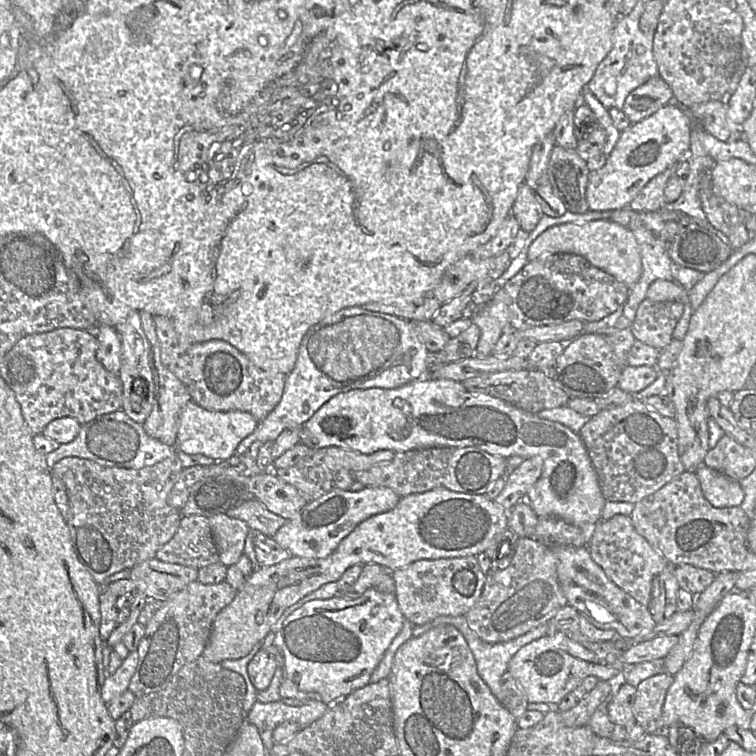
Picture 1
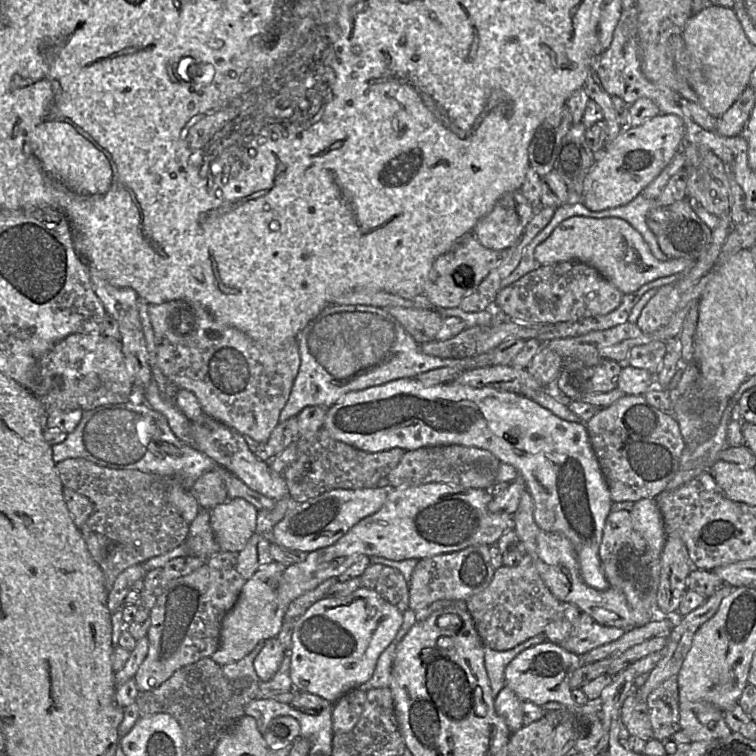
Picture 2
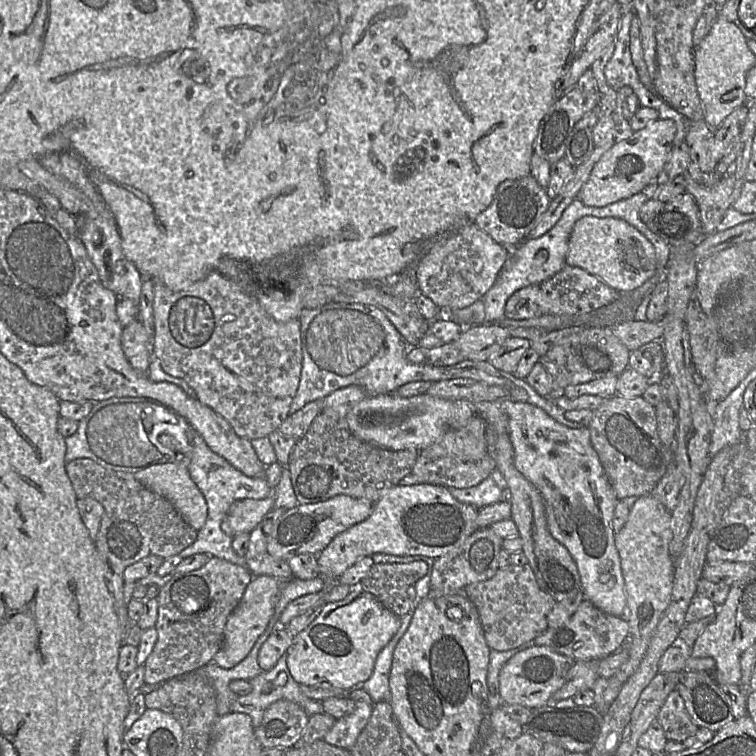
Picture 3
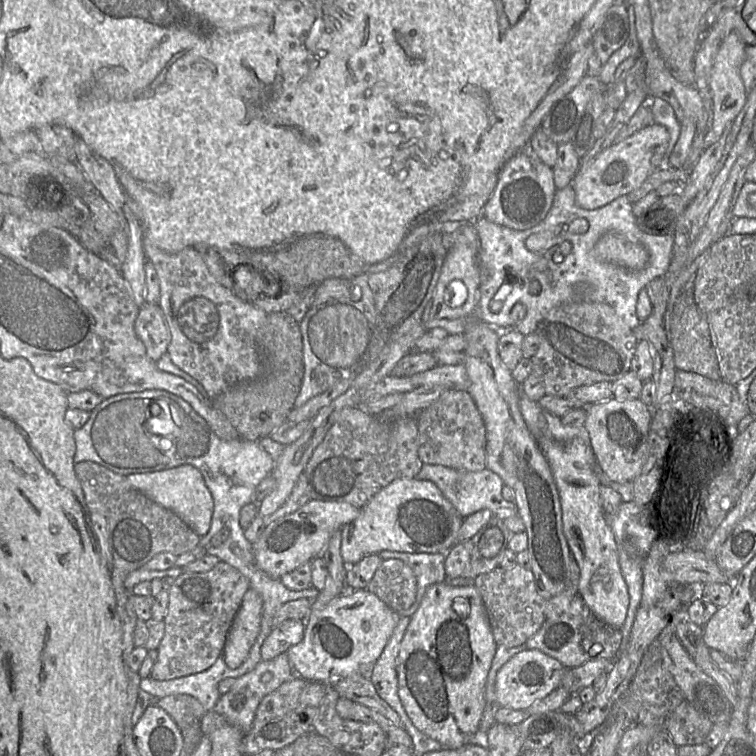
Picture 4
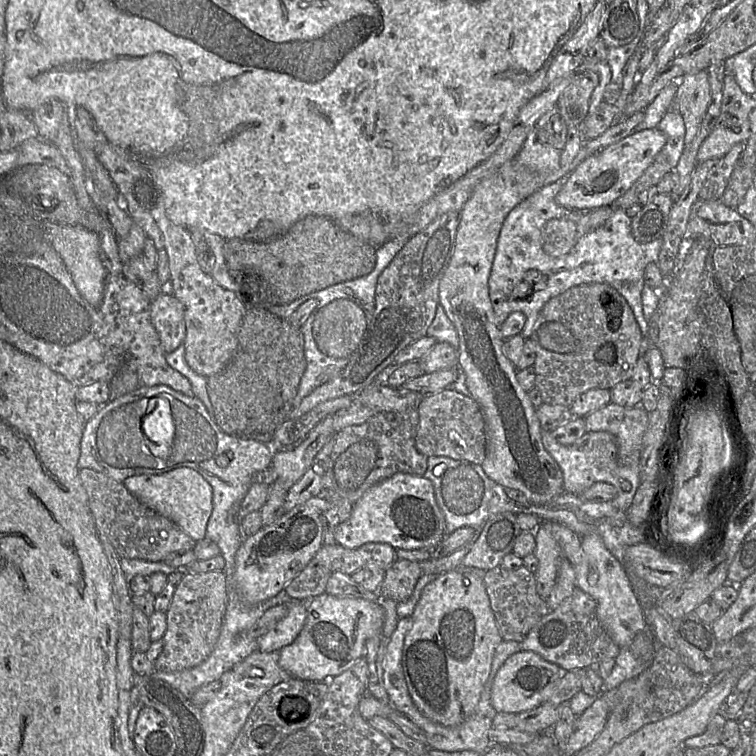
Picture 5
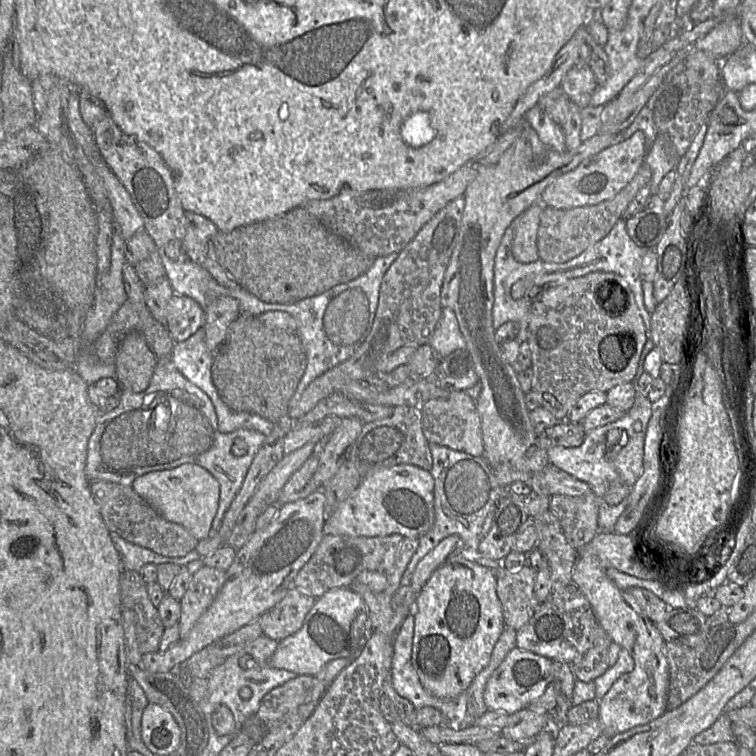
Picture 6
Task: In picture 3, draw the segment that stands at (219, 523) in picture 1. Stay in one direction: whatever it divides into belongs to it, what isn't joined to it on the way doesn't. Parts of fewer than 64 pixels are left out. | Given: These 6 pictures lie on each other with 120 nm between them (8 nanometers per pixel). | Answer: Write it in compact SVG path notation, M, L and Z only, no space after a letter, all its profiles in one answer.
M273 493L264 499L236 501L231 505L221 528L231 537L243 532L250 533L273 508Z

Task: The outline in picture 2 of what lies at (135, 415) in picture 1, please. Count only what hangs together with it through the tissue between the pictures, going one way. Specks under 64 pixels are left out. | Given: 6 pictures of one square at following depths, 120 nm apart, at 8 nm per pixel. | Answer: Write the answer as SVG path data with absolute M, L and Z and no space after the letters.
M91 275L91 282L106 310L107 316L112 317L118 324L122 352L134 386L134 393L131 393L129 400L132 402L141 402L144 398L143 393L151 382L151 370L148 364L146 343L137 308L138 295L132 288L112 286L96 275Z

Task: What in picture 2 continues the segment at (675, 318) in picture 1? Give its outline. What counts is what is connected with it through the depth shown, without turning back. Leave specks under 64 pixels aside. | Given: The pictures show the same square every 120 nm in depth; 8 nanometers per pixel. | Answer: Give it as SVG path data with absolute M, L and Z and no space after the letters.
M674 284L661 286L642 310L636 325L644 332L651 333L666 325L676 311L681 293Z

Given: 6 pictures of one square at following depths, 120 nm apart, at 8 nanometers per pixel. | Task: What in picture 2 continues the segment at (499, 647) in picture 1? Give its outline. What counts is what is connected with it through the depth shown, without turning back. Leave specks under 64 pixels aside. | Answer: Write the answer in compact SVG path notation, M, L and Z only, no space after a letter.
M544 633L538 634L525 642L505 651L493 650L484 645L484 662L493 698L496 698L505 686L507 665L523 650L546 641Z

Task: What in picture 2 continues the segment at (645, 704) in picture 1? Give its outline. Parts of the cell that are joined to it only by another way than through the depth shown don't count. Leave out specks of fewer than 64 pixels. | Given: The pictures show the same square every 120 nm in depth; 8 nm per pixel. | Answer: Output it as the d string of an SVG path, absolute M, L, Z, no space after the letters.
M676 677L668 678L658 685L645 702L653 730L652 738L665 741L680 730Z

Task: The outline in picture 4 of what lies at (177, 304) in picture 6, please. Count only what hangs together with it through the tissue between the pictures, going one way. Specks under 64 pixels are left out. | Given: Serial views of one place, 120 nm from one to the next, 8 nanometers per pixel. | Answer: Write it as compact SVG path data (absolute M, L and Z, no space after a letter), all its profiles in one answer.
M144 303L135 320L135 332L146 347L147 355L154 361L167 351L170 332L158 303Z

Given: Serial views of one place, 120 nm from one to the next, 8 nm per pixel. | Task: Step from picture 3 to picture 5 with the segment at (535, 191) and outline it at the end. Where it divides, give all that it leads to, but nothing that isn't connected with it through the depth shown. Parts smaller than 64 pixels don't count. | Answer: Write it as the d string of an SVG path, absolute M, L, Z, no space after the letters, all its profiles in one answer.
M534 127L516 155L516 161L532 171L549 173L560 168L560 155L560 150L540 141Z

